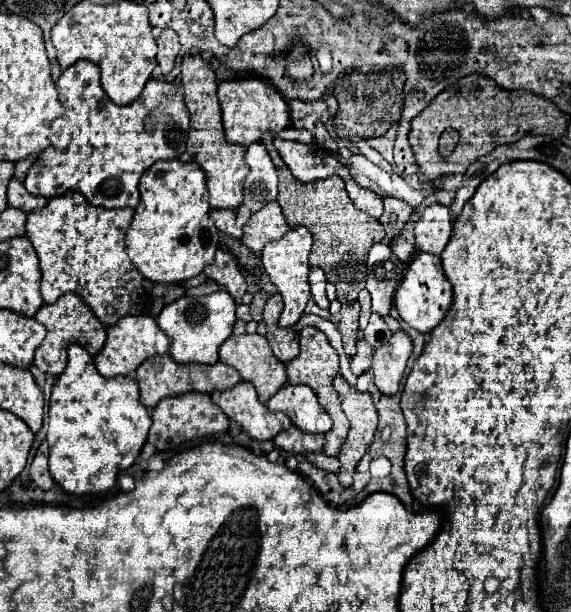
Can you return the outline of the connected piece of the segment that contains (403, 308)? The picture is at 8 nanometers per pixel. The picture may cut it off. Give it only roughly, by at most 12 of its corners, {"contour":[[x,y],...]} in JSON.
{"contour":[[415,254],[395,306],[431,332],[453,300],[441,258]]}

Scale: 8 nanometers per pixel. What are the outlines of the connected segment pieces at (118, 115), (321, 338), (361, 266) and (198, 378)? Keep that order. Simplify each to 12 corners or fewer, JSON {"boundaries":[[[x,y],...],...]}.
{"boundaries":[[[99,68],[61,72],[63,116],[25,178],[33,196],[75,190],[135,208],[139,178],[179,158],[179,86],[149,80],[105,100]],[[317,328],[301,330],[289,384],[307,384],[333,418],[323,452],[339,454],[349,432],[333,378],[339,356]],[[279,154],[277,202],[313,234],[309,264],[341,304],[365,288],[365,258],[385,238],[339,176],[303,184]],[[169,354],[137,368],[141,402],[211,394],[241,382],[223,362],[177,364]]]}

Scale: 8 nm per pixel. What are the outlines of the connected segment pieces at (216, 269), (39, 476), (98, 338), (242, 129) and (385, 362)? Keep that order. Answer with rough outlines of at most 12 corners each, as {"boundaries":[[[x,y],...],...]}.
{"boundaries":[[[217,250],[203,272],[239,302],[247,292],[235,256]],[[47,442],[31,462],[31,480],[51,490],[53,478],[47,468]],[[77,294],[43,304],[35,320],[47,328],[35,366],[63,374],[67,346],[95,356],[107,328]],[[267,80],[223,82],[229,144],[247,148],[289,128],[287,100]],[[397,330],[373,354],[375,386],[393,396],[399,390],[413,342]]]}

